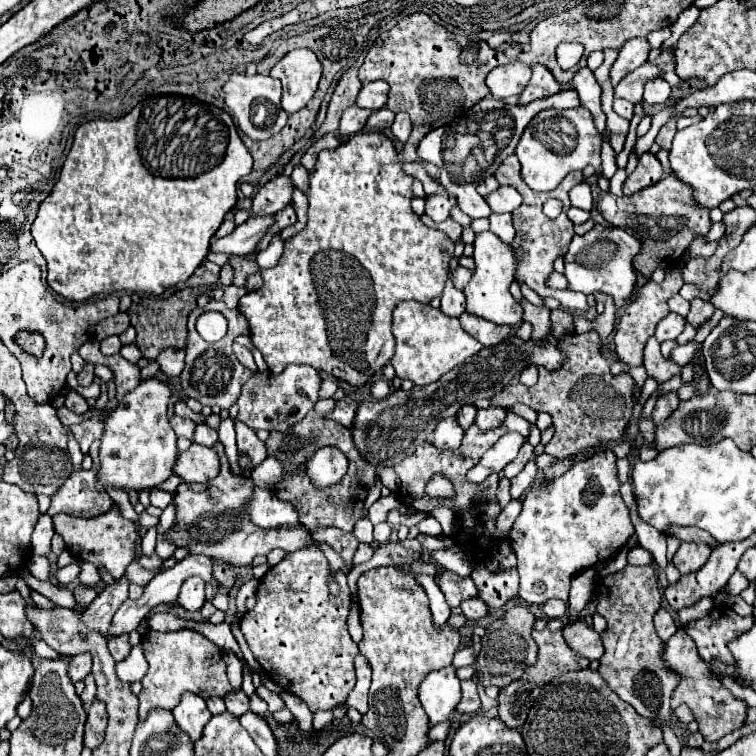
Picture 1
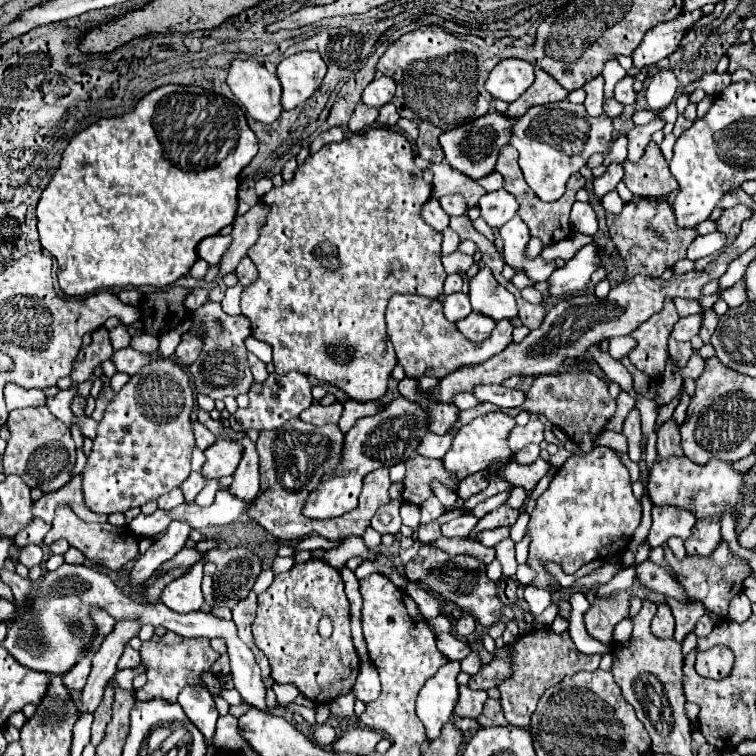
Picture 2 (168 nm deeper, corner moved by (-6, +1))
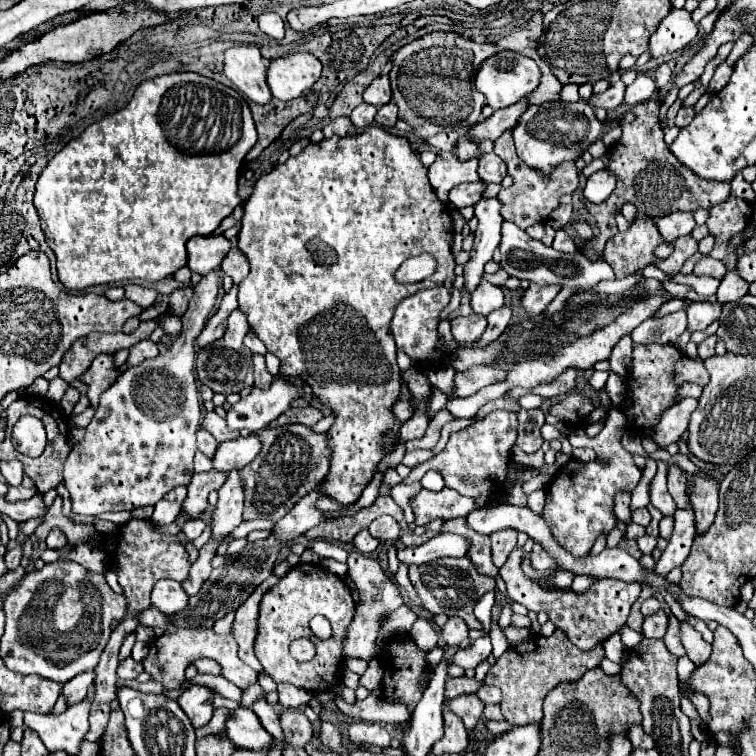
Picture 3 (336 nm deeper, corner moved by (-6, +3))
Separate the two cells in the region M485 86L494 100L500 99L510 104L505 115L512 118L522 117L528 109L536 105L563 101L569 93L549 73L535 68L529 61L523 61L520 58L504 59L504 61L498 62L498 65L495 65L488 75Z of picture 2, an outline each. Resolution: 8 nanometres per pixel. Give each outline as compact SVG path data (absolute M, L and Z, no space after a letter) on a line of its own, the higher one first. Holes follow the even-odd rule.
M522 59L498 62L486 79L486 90L495 100L513 103L535 81L535 66Z
M535 68L535 81L530 88L522 93L513 103L509 103L505 115L512 118L522 117L528 109L536 105L550 104L565 100L569 91L552 78L543 69Z

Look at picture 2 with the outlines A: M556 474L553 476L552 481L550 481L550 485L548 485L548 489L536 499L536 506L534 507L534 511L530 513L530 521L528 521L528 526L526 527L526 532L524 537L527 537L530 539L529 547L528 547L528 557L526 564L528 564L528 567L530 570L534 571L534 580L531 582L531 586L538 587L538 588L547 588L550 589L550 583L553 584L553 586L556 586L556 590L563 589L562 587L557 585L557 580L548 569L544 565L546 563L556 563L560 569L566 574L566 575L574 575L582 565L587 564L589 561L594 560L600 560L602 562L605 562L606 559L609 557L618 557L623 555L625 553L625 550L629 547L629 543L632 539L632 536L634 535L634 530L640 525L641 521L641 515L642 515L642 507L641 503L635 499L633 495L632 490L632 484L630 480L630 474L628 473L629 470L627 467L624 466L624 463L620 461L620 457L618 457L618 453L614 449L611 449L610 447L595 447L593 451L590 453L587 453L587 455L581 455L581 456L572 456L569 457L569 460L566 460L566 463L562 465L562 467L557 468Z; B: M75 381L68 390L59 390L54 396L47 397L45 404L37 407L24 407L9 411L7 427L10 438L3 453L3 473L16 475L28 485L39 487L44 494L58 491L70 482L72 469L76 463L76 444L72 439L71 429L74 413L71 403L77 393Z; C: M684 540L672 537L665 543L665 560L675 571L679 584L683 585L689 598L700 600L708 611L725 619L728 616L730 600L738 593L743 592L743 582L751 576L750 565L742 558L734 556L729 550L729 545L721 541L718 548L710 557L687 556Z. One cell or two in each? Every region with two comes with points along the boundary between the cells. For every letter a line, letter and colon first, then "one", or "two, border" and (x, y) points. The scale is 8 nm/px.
A: one
B: two, border (45, 403), (49, 410), (69, 428)
C: two, border (665, 546), (671, 550), (677, 559), (687, 556)

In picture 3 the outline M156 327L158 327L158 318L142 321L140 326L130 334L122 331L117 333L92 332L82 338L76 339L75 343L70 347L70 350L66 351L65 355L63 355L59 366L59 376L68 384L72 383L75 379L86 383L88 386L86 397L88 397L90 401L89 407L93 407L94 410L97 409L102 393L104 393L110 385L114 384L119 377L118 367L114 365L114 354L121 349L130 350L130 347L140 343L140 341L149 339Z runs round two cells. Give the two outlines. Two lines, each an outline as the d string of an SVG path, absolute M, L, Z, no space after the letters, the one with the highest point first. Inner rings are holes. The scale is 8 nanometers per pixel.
M158 318L142 321L133 333L122 331L117 333L92 332L75 343L63 355L59 366L59 376L68 384L78 379L89 369L90 364L98 355L115 354L121 349L130 350L130 347L149 339L158 327Z
M114 354L98 355L89 369L78 377L80 382L88 386L86 397L90 401L89 407L93 407L94 410L98 408L102 393L119 377L118 367L114 364Z

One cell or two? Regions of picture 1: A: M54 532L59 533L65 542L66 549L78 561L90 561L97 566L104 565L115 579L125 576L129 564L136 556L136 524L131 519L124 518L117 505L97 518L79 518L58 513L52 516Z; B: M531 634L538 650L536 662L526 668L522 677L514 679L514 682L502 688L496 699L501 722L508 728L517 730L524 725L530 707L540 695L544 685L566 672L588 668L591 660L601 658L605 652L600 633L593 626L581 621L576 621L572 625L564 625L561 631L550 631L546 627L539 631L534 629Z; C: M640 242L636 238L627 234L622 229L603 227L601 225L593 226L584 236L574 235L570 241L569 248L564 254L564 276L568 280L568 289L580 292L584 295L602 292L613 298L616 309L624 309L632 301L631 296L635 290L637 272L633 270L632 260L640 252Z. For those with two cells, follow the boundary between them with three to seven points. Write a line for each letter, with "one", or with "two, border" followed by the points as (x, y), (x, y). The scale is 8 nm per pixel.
A: one
B: two, border (561, 630), (565, 641), (581, 656), (590, 660)
C: one

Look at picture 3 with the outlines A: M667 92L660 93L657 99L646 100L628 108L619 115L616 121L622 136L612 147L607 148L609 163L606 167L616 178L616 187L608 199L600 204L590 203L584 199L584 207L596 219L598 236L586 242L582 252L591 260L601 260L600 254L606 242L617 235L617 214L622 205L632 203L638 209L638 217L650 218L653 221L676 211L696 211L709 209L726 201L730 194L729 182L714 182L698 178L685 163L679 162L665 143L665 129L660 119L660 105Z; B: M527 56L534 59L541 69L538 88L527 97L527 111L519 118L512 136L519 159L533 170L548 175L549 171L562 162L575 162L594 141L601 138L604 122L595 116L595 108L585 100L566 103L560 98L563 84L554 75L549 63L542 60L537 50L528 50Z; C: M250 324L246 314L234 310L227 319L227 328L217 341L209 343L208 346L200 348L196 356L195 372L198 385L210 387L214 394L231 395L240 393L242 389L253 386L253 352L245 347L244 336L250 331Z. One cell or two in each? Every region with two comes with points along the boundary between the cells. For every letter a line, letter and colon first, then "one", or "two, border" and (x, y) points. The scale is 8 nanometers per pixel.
A: one
B: two, border (560, 101), (552, 101), (541, 105), (531, 104), (527, 107)
C: one

